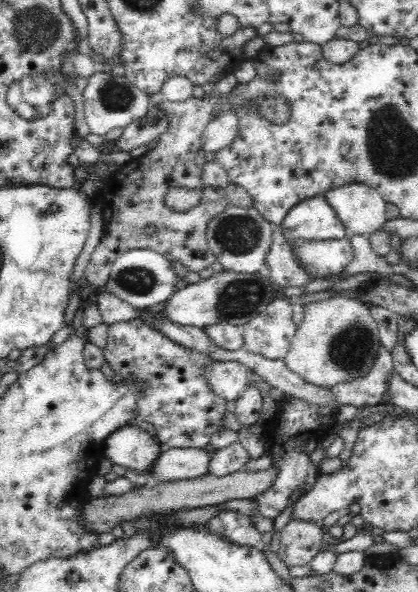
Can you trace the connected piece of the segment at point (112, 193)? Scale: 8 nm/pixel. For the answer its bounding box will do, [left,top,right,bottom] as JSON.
[83,89,291,286]

